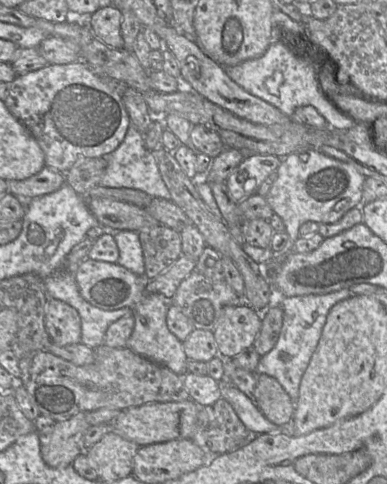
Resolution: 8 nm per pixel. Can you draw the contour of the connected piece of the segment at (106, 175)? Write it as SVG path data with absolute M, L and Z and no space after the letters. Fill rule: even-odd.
M130 125L121 144L107 155L107 167L100 180L100 186L109 188L131 188L148 195L171 200L171 195L160 175L156 160L144 142L144 134Z

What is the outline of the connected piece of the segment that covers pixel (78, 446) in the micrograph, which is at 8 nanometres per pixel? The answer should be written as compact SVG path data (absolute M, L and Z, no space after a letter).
M79 412L39 431L43 461L52 468L64 468L70 465L83 452L82 438L89 427L86 412Z

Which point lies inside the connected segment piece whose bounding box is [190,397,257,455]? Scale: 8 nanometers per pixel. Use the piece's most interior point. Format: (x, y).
(219, 430)

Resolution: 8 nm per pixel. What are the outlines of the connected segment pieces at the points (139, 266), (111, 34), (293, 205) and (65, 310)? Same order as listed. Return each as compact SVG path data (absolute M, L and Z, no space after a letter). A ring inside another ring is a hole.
M130 230L111 231L118 247L117 264L138 276L144 276L145 264L139 233Z
M114 5L100 7L86 19L95 36L114 49L124 48L121 22L122 11Z
M302 149L281 158L277 168L277 179L272 184L265 199L284 222L288 241L285 247L275 252L272 258L263 266L269 277L285 260L295 252L296 240L300 237L299 229L305 222L336 223L346 212L354 207L360 207L362 187L366 179L352 165L329 157L316 149Z
M54 298L45 307L45 328L51 341L59 346L81 343L81 318L75 308Z

